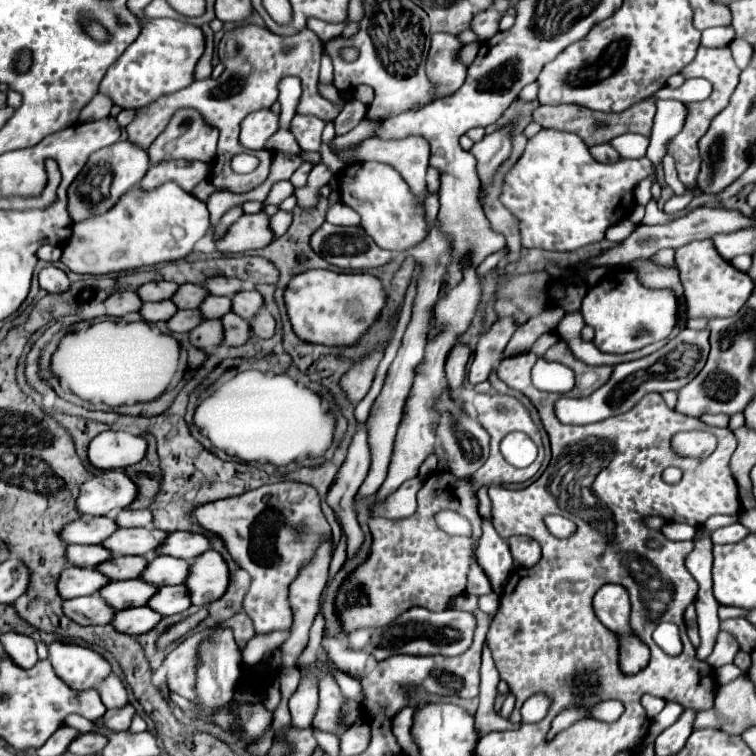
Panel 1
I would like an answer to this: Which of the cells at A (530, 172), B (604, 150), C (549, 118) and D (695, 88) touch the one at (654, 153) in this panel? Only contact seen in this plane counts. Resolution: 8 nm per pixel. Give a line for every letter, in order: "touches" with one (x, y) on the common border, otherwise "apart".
A: touches (650, 161)
B: apart
C: touches (653, 117)
D: touches (671, 99)

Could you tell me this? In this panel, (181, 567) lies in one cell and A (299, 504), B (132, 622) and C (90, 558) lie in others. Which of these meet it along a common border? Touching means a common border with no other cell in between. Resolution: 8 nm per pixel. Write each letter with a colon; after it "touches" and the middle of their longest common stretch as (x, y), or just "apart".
A: apart
B: apart
C: apart

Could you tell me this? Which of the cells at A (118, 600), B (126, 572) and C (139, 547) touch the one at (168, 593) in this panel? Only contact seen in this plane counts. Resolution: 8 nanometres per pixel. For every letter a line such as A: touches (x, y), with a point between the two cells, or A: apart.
A: touches (152, 597)
B: apart
C: apart

